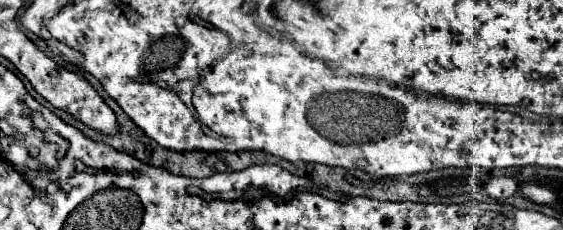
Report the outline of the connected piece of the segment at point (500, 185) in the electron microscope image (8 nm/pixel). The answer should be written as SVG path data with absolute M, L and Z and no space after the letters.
M494 177L486 185L486 193L494 199L506 199L512 197L518 191L518 183L512 177Z

